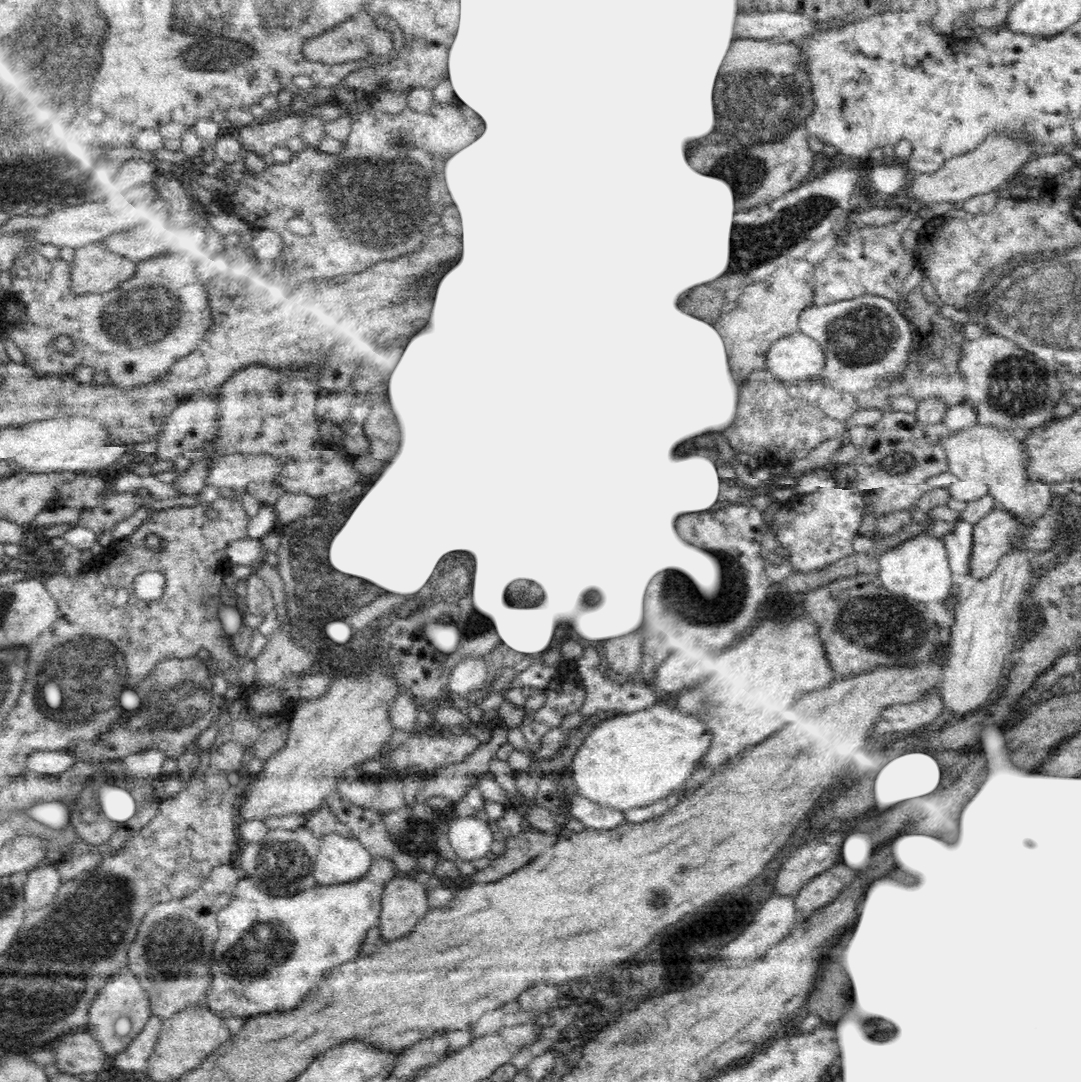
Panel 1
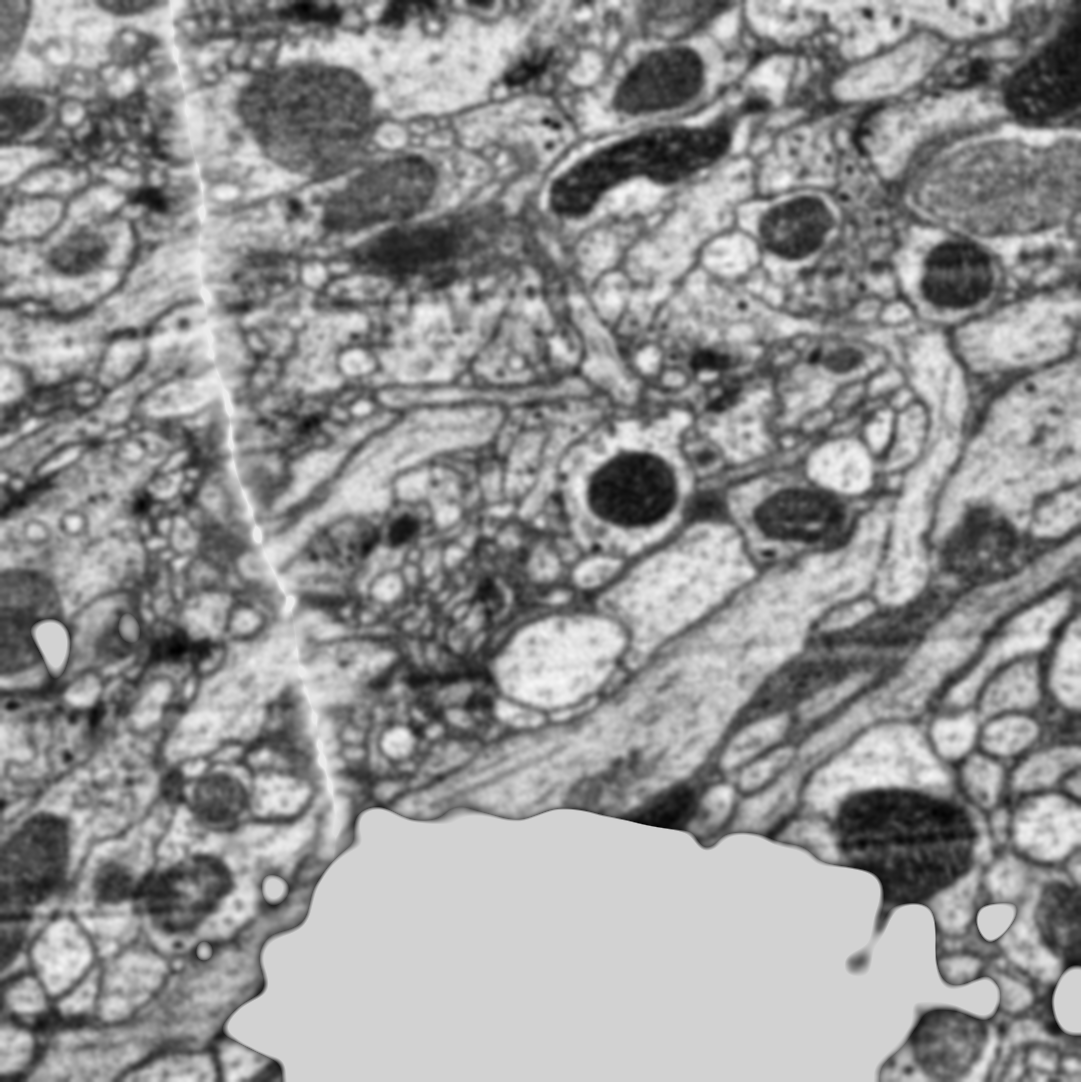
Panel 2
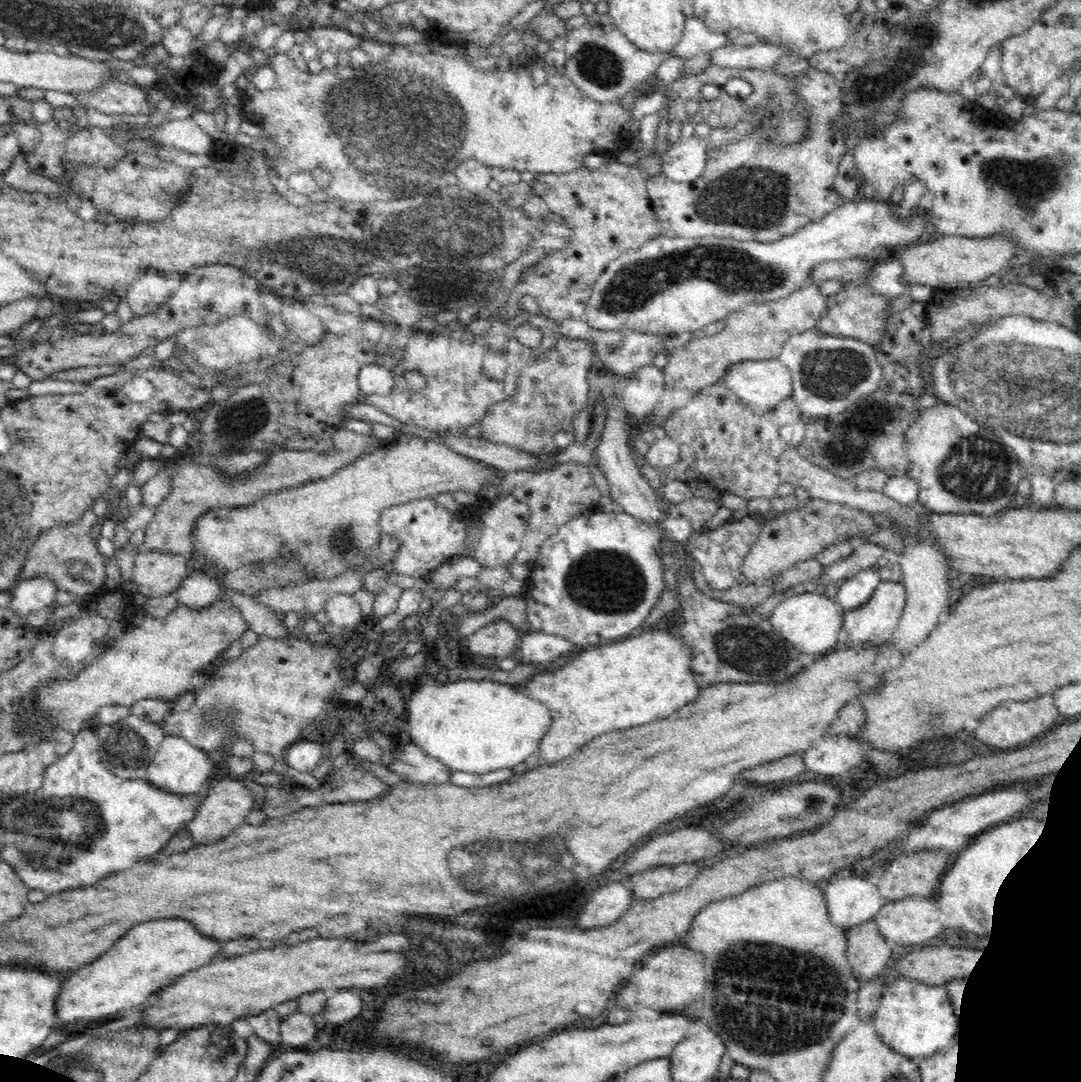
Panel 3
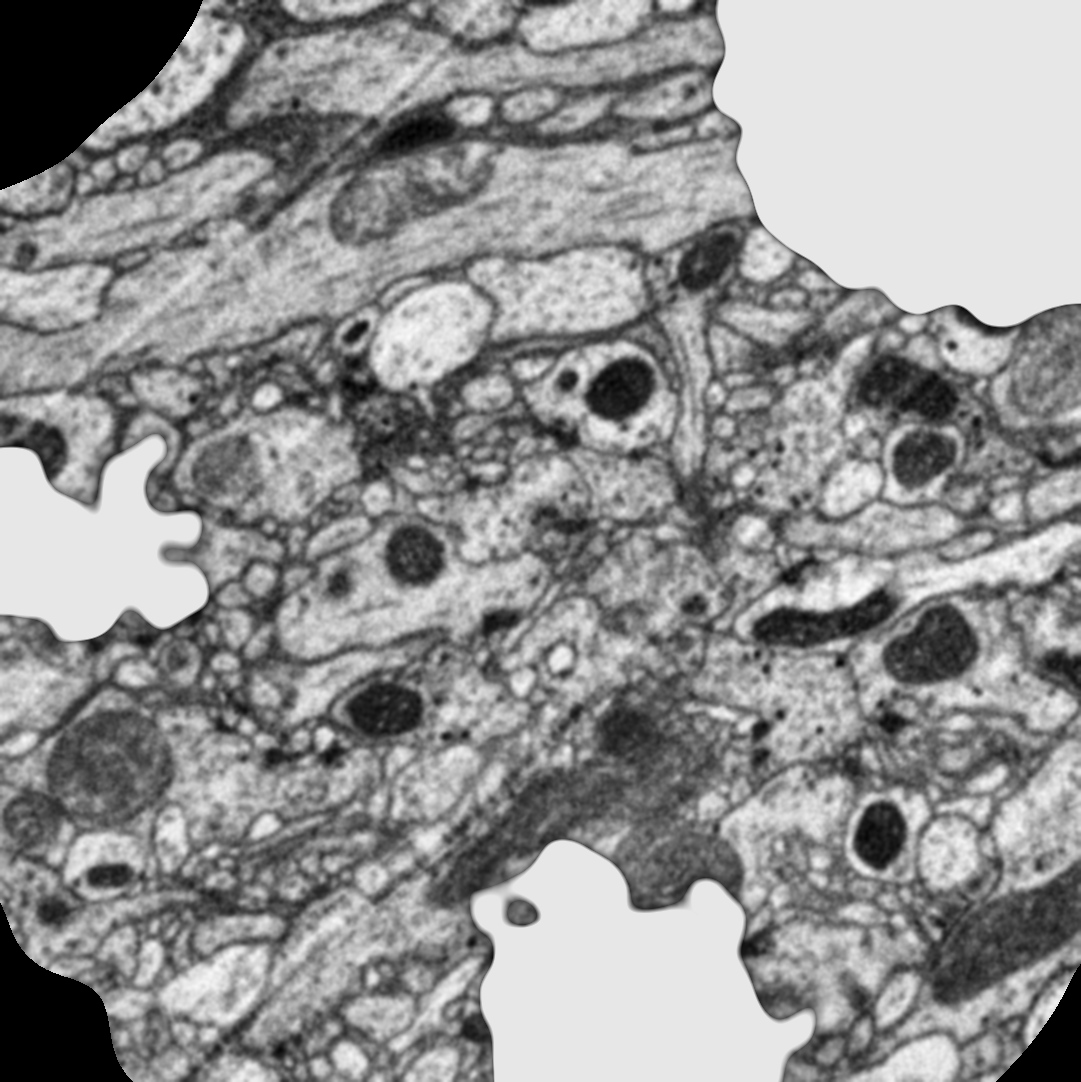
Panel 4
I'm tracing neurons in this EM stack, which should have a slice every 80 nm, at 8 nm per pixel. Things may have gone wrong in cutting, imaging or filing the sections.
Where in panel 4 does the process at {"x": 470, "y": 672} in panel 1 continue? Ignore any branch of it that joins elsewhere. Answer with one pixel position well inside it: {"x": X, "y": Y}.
{"x": 377, "y": 498}

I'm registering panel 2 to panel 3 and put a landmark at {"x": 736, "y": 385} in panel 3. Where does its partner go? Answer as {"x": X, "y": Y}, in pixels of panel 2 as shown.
{"x": 700, "y": 263}

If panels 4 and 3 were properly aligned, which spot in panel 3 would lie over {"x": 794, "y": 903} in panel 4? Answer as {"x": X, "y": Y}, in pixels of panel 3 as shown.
{"x": 491, "y": 51}

